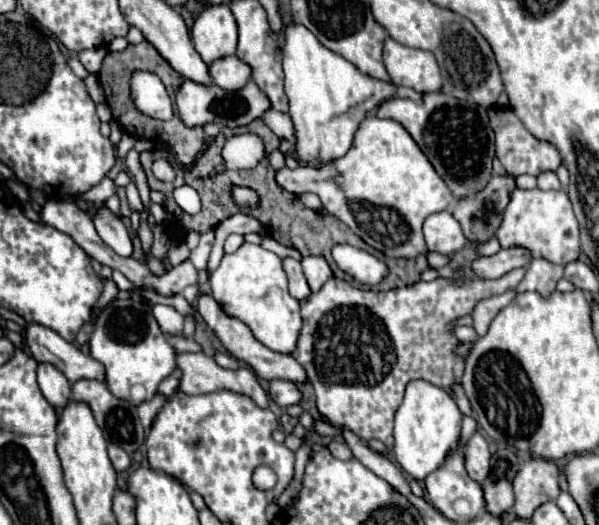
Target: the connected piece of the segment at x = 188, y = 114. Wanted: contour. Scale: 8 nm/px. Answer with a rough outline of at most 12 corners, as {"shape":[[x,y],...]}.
{"shape":[[187,79],[179,87],[185,127],[235,129],[269,111],[253,81],[239,91]]}

